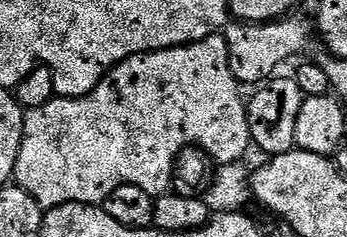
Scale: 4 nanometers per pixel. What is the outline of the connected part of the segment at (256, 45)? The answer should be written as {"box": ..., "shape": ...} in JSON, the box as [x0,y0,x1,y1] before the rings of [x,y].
{"box":[223,16,315,84],"shape":[[[286,16],[275,22],[243,22],[233,20],[226,25],[223,33],[227,40],[227,50],[231,56],[231,72],[238,82],[261,84],[270,76],[276,75],[277,70],[288,58],[296,59],[309,45],[315,42],[315,30],[298,16]]]}

